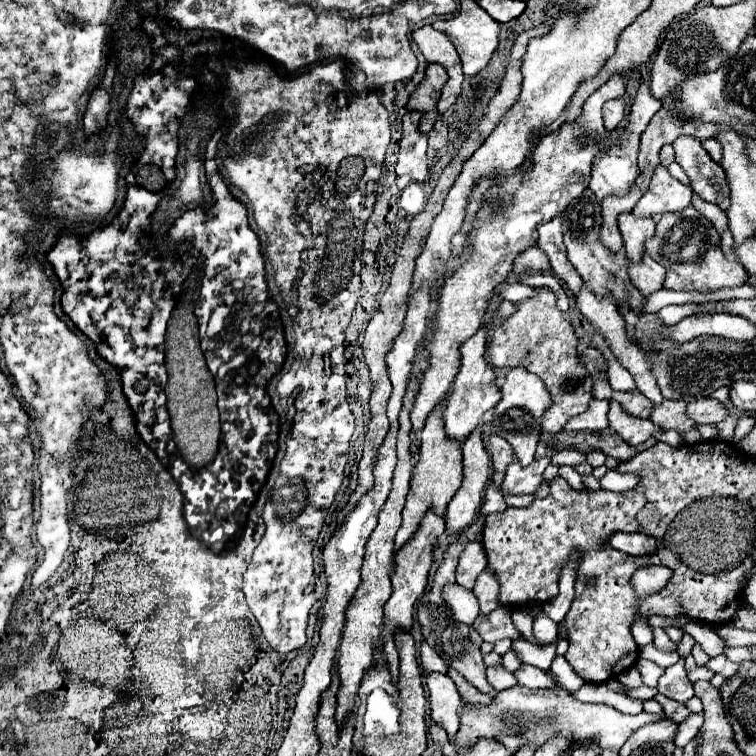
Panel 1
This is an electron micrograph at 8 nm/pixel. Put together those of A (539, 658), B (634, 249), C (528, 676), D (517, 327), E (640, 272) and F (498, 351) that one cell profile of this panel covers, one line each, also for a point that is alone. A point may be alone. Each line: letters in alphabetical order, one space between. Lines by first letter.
A
B
C
D F
E

